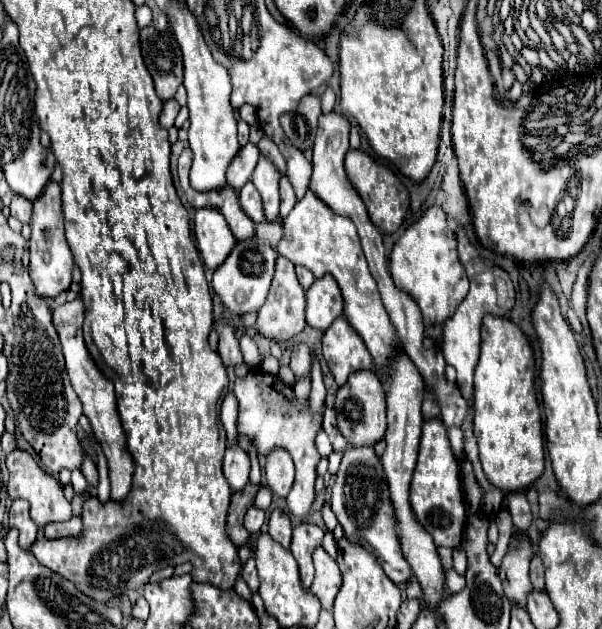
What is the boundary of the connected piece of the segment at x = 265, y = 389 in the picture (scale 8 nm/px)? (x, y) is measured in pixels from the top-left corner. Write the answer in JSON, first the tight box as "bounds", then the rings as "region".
{"bounds":[234,372,322,518],"region":[[[266,372],[248,374],[246,378],[236,378],[234,392],[238,398],[238,432],[250,438],[258,450],[258,454],[266,454],[278,446],[290,452],[296,464],[296,480],[286,496],[288,510],[298,516],[306,518],[312,502],[314,502],[314,480],[316,480],[316,466],[320,462],[320,454],[314,448],[314,436],[320,428],[322,418],[314,418],[308,402],[298,402],[292,394],[292,386],[284,384],[278,376],[270,376]]]}

